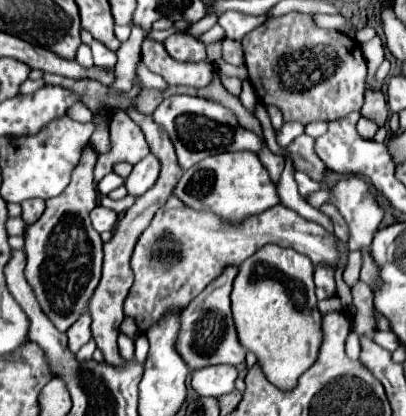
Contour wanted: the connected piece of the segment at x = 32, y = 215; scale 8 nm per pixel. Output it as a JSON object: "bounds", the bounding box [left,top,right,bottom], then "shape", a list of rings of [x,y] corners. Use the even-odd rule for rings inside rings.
{"bounds":[21,199,45,225],"shape":[[[29,199],[29,201],[23,201],[21,207],[23,207],[23,215],[21,215],[23,221],[27,225],[31,225],[41,217],[41,213],[45,209],[45,201],[43,199]]]}

